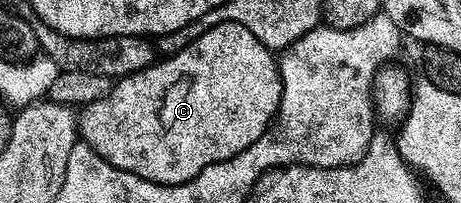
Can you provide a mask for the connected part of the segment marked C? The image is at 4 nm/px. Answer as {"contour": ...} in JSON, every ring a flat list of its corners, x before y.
{"contour":[[229,20,218,22,218,26,210,26,210,30,206,30,206,34,194,38,194,42,190,42,182,50,165,55,165,57,165,60,157,59,148,67,138,70,134,74,119,77,113,83,112,89,102,98,98,98,98,102,90,102,86,105,86,110,81,111,78,116,78,136,83,143,91,146,103,160,110,162,110,166,114,166,118,170,126,170,138,178,146,178,146,182,155,184,185,184,198,174,202,174,202,170,206,170,206,166,214,166,214,162,234,158,234,154,242,154,242,150,246,150,246,146,250,146,254,142,258,142,258,138,262,138,262,134,268,129,269,124,276,119,284,83,280,77,280,66,273,49,258,42,258,38,254,38,254,34,250,34,250,30,246,30,246,26]]}

